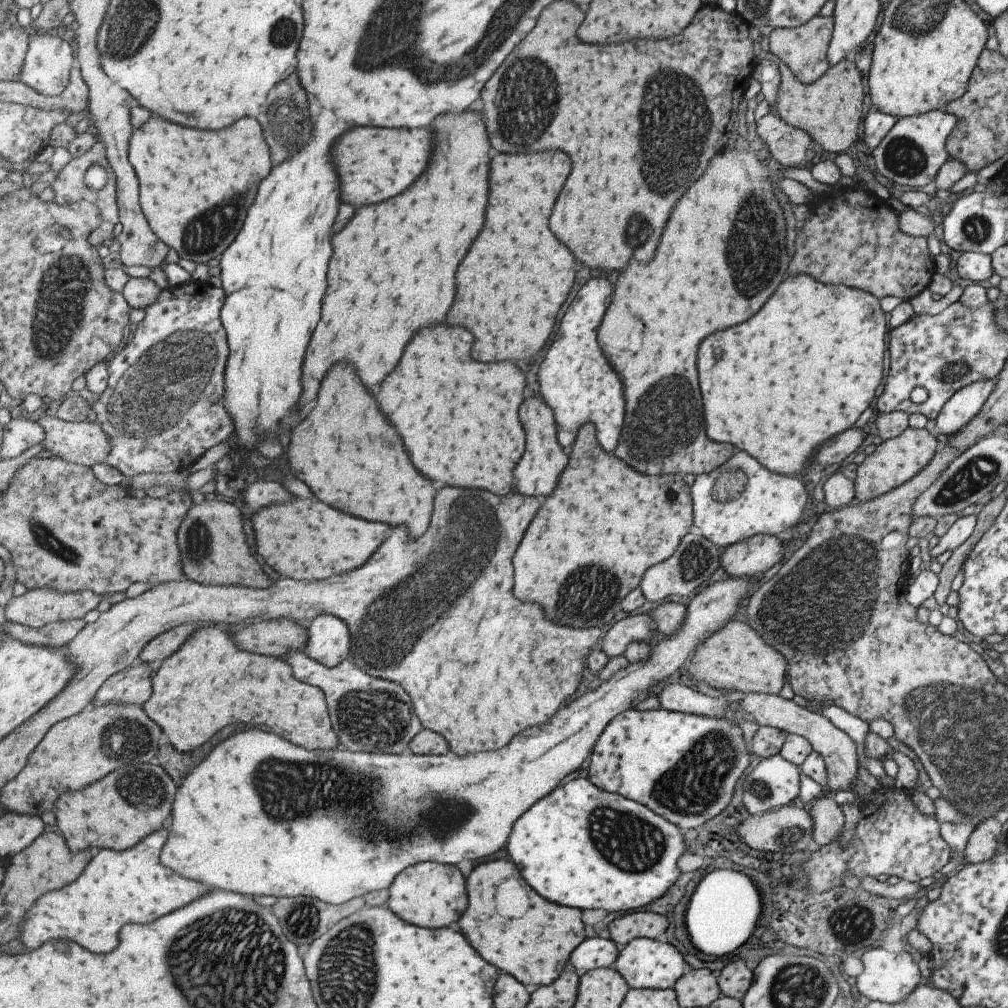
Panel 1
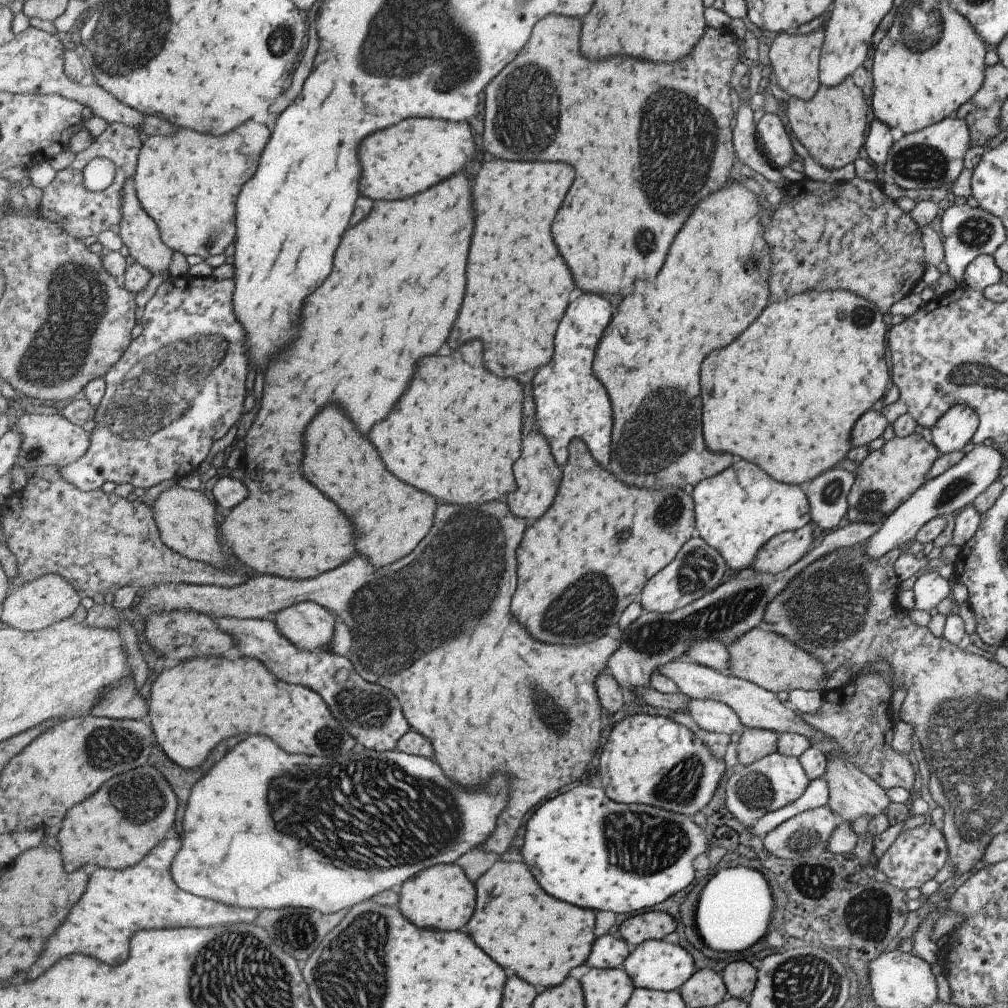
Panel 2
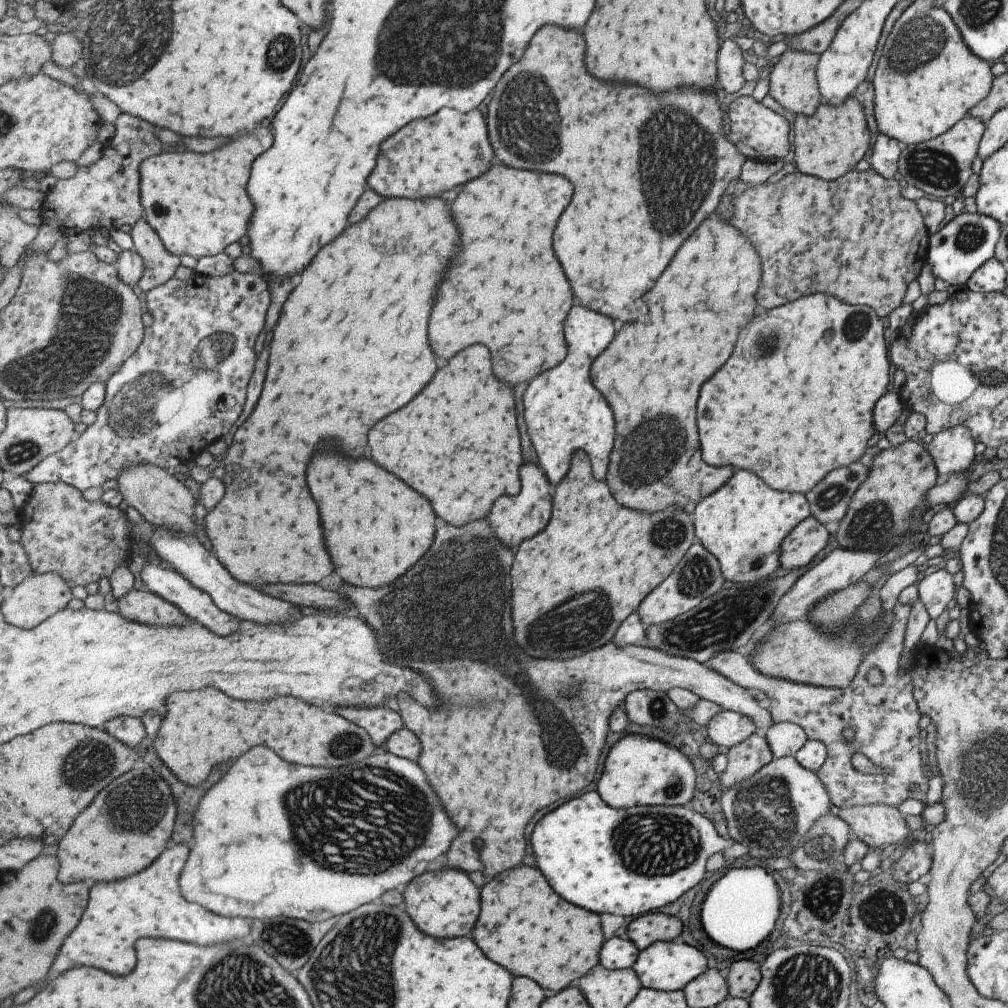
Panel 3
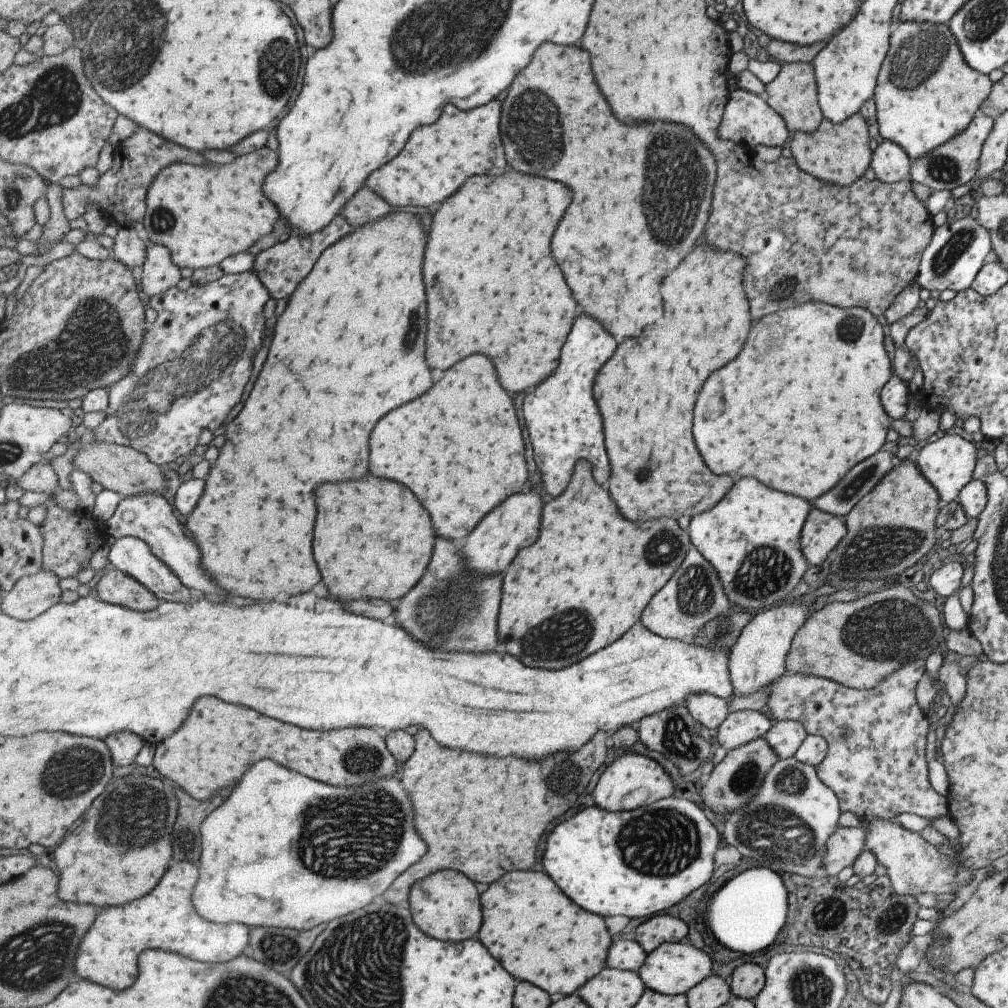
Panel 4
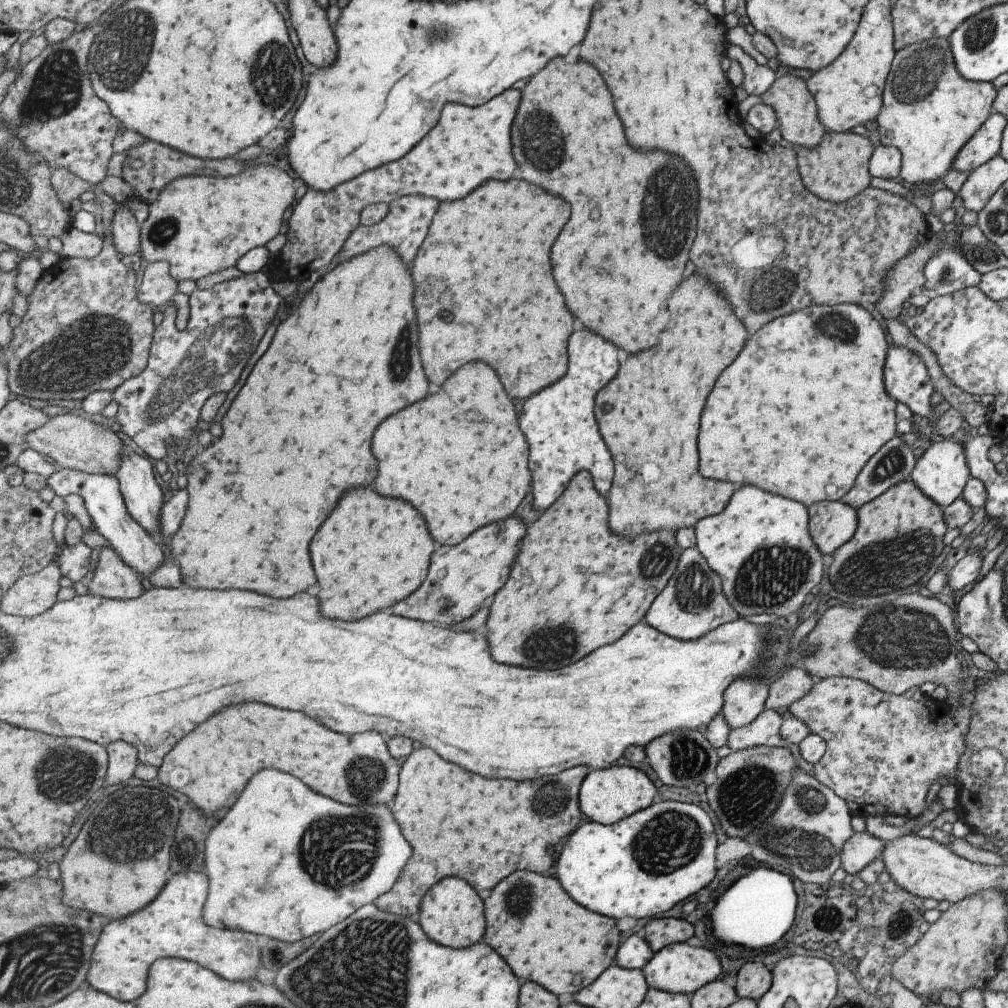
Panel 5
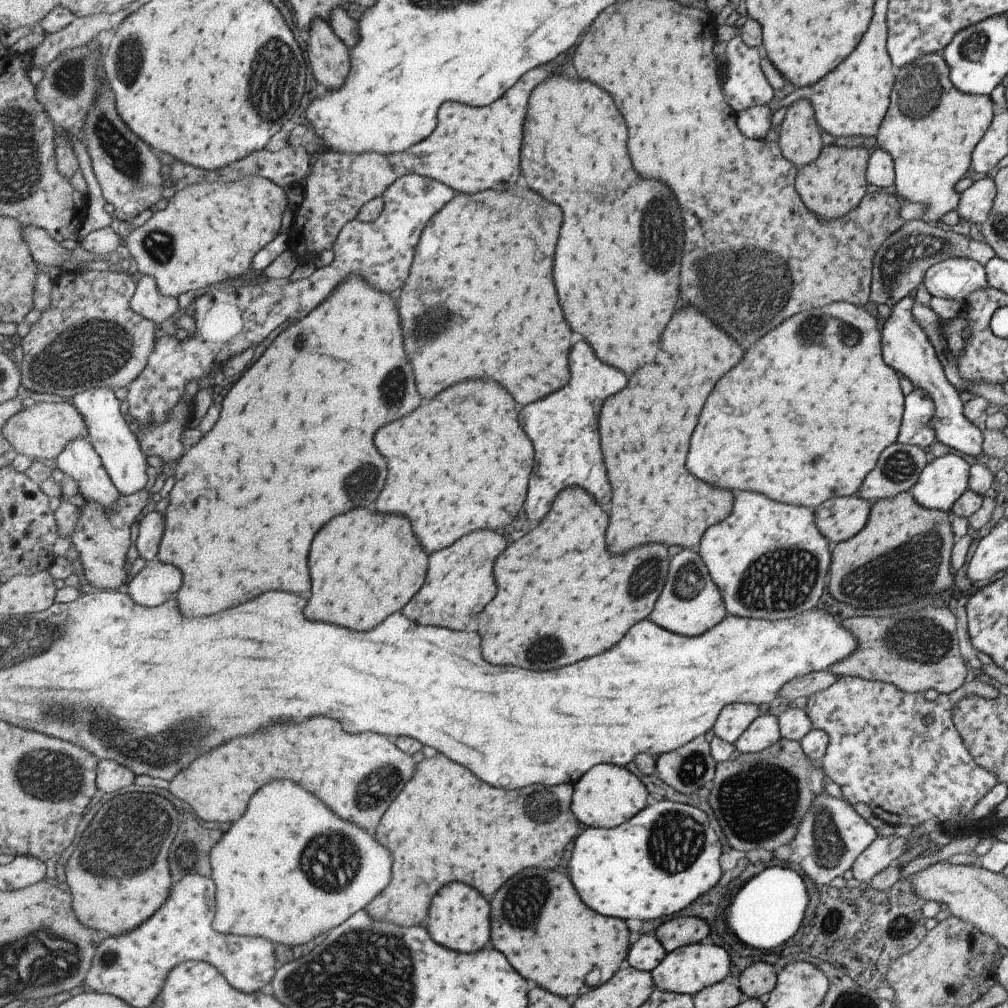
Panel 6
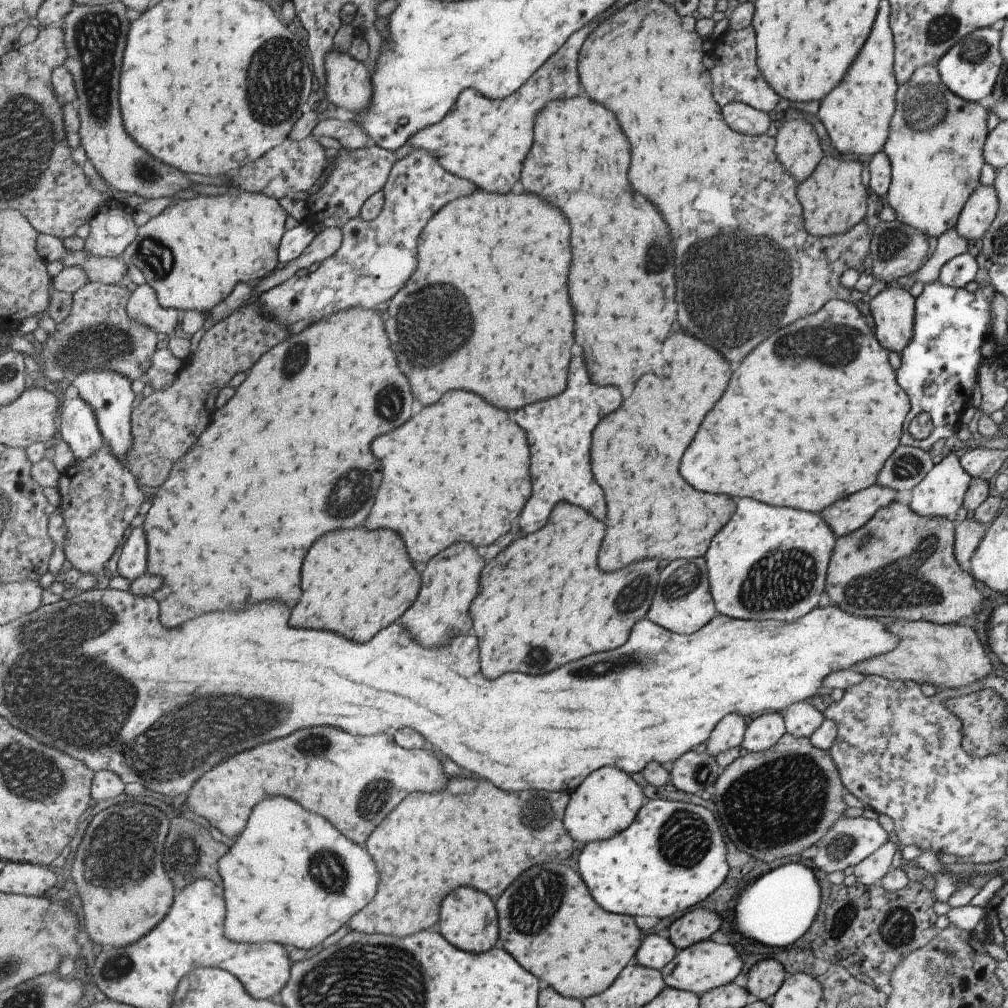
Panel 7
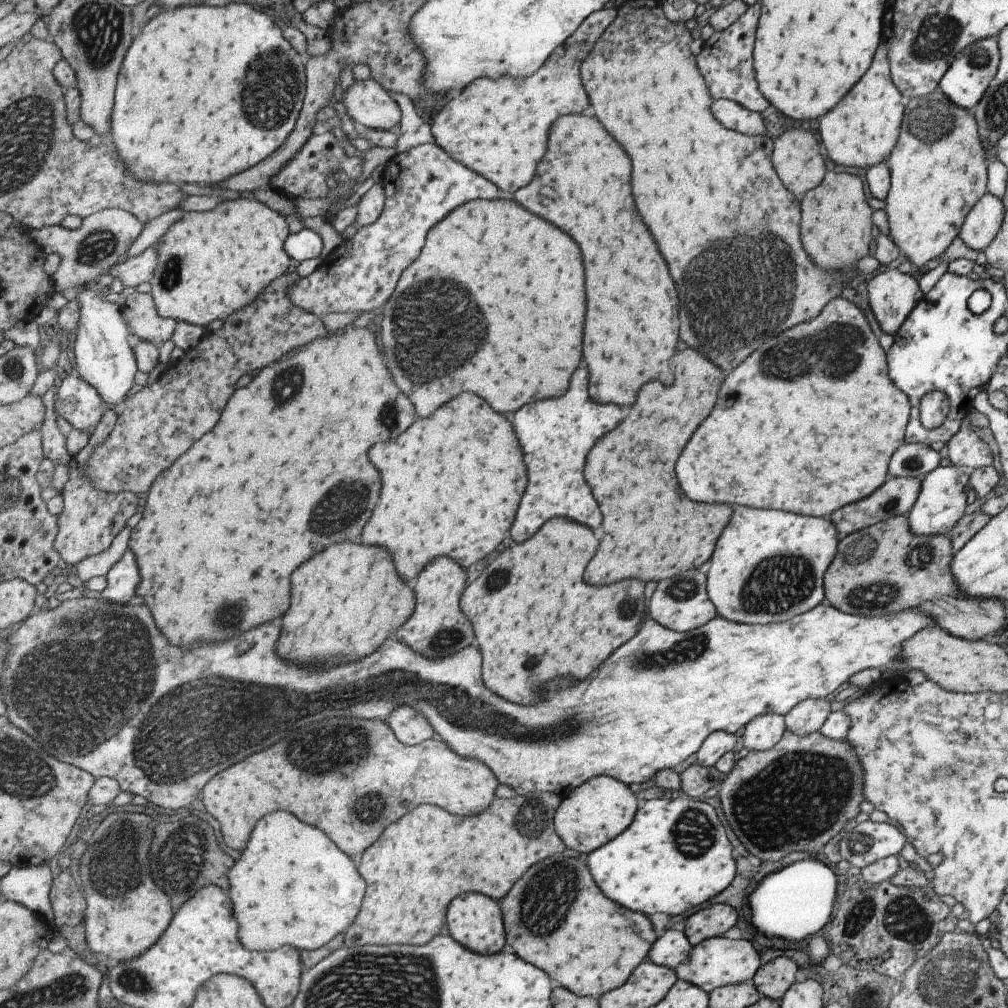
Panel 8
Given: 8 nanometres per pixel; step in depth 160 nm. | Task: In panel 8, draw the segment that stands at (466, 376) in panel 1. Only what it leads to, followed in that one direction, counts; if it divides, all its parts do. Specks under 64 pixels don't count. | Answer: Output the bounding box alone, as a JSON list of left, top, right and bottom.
[361,394,529,580]

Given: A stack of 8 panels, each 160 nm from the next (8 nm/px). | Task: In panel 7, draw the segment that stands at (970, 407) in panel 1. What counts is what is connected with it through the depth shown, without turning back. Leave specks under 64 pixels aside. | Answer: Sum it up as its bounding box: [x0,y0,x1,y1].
[909,453,972,518]

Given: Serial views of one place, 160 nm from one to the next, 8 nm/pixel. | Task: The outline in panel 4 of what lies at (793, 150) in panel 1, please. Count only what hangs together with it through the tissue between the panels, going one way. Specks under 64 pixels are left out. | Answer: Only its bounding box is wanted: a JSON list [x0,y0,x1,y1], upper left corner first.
[717,88,787,150]

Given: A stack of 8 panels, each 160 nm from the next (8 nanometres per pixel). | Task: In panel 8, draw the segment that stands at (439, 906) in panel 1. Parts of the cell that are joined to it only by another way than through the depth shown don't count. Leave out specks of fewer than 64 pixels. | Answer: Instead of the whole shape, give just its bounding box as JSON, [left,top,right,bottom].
[449,894,507,955]

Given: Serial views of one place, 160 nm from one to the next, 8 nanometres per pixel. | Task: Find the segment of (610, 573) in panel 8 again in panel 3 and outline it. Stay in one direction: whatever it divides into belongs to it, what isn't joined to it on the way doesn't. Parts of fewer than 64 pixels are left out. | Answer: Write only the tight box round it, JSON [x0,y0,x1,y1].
[593,212,759,512]

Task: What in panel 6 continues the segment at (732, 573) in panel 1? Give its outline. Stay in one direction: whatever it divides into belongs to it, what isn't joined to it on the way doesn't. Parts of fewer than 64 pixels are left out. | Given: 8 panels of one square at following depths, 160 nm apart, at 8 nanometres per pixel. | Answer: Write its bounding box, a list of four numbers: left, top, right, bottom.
[813,494,871,546]

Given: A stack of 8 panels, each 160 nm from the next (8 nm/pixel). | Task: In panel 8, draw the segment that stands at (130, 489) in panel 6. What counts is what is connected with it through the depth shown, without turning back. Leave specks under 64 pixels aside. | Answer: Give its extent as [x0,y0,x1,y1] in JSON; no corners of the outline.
[75,288,140,409]

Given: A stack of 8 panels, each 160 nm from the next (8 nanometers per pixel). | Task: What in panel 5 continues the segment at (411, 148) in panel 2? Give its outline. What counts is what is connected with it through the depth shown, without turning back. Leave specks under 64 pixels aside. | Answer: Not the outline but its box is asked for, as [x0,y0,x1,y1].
[277,90,521,282]

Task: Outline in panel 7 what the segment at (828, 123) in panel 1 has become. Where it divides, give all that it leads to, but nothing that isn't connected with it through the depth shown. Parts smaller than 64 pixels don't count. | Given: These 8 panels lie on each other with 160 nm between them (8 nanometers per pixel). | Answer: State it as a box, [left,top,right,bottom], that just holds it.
[796,156,867,236]

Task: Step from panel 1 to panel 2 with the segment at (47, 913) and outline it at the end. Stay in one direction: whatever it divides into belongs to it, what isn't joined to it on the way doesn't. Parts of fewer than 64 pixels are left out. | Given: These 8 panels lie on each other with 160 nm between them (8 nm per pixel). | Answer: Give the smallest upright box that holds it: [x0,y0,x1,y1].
[28,838,261,978]

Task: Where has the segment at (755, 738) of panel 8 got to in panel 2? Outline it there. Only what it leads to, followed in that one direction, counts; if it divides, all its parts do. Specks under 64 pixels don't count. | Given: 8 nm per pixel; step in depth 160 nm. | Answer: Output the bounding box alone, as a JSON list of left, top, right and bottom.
[687,699,744,736]

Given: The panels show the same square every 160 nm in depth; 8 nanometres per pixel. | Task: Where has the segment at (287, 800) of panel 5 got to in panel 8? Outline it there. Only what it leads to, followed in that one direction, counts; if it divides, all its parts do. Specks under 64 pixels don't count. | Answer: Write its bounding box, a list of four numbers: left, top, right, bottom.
[229,810,367,950]

